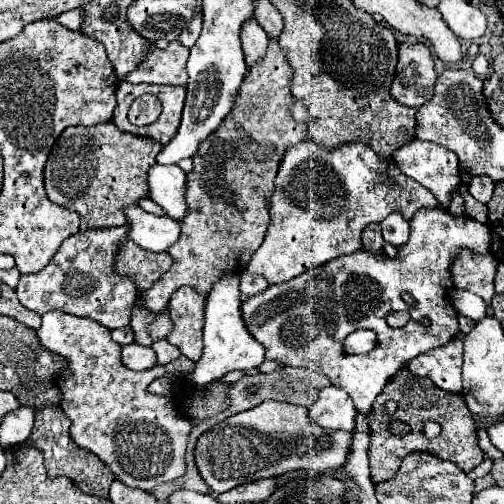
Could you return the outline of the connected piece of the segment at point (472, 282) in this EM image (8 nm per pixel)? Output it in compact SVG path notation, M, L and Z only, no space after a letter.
M461 252L461 256L455 260L451 268L455 288L479 294L487 304L491 304L491 298L495 294L493 280L497 264L499 262L493 260L491 254Z

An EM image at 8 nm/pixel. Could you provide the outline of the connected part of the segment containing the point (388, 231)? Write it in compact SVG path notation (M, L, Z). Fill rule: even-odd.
M391 212L391 214L381 222L381 228L383 228L383 238L385 238L387 242L391 242L393 246L405 244L407 238L409 238L409 222L407 222L405 216L401 216L399 212Z

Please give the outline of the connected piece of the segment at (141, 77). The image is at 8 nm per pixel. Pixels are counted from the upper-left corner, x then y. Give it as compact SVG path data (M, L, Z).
M171 42L165 50L151 46L147 60L129 74L129 82L139 84L171 84L171 86L185 86L187 72L185 64L189 58L189 48L179 42Z

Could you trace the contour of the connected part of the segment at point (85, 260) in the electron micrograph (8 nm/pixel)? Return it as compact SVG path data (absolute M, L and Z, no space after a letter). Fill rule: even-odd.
M129 226L101 228L101 230L81 230L69 236L53 260L37 274L21 276L19 286L15 288L19 302L37 312L45 314L49 310L61 310L73 316L83 316L97 320L105 328L129 326L131 312L137 302L137 284L115 270L115 256L121 250L123 240L129 238Z

